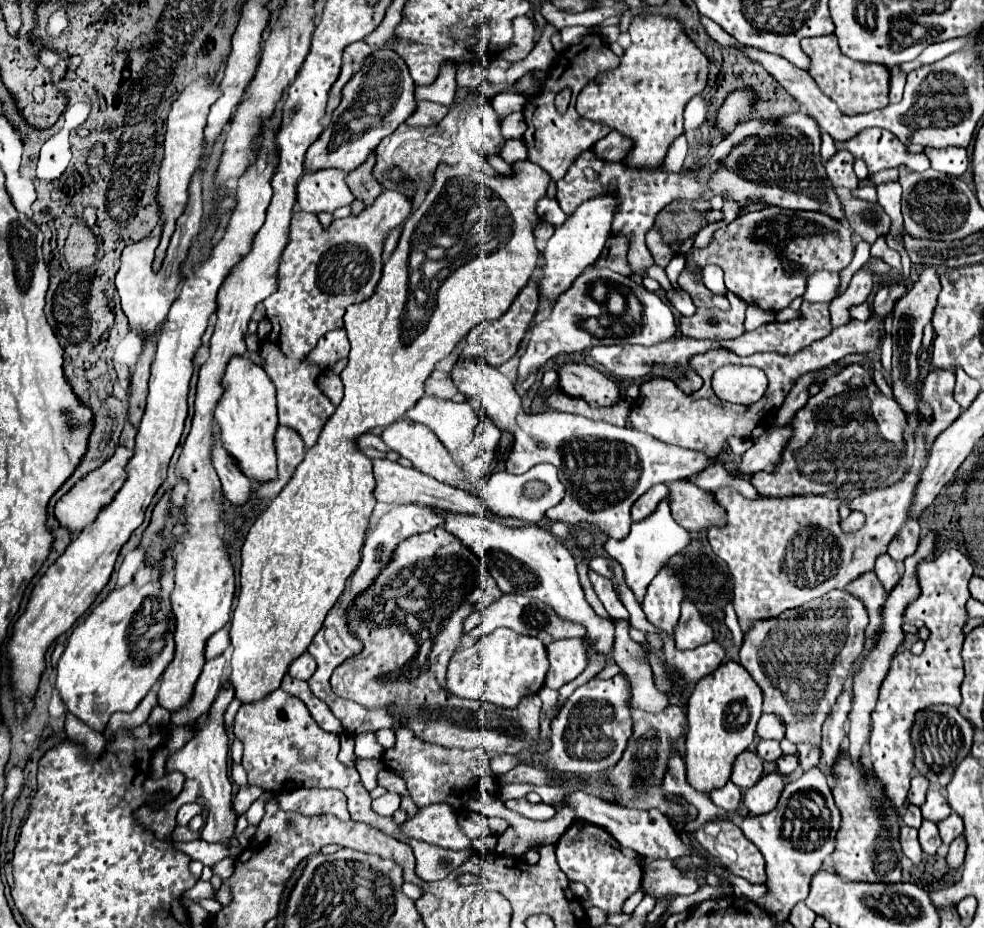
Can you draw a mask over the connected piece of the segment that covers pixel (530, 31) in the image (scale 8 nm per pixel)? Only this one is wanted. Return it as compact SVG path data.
M519 16L513 20L513 30L515 30L515 38L513 38L513 46L509 46L509 50L503 50L501 58L515 64L525 60L525 56L533 50L535 46L535 24L531 18L527 16Z

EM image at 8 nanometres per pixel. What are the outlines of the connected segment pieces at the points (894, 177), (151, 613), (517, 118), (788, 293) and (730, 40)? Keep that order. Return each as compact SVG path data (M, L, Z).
M881 171L875 174L869 174L868 179L874 185L879 185L881 183L898 181L898 171Z
M129 582L127 586L113 590L81 624L75 626L69 636L69 644L57 664L57 690L67 710L97 732L105 730L113 712L133 712L173 660L175 616L169 606L159 608L161 602L145 602L149 596L157 596L159 592L161 588L153 582L141 588Z
M521 112L509 114L509 116L501 122L501 126L503 126L505 138L517 138L517 140L521 140L523 134L525 134L525 120L523 120L523 114L521 114Z
M767 206L719 228L705 248L691 248L685 258L689 268L705 264L721 266L729 292L747 304L779 312L797 296L803 296L807 276L813 272L841 272L847 268L853 258L853 240L849 224L837 222L827 214Z
M701 16L701 23L705 27L706 32L723 47L736 47L742 48L743 44L738 42L733 36L727 34L722 28L709 18Z

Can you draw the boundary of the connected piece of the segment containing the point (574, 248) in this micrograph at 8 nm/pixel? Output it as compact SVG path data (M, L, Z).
M603 194L603 196L595 196L593 200L583 202L575 214L571 214L565 224L561 224L559 228L555 228L555 234L551 236L551 240L547 242L547 248L543 252L543 278L539 280L539 298L541 302L549 302L549 300L557 300L573 282L575 278L589 266L593 264L609 234L611 234L611 222L617 210L617 198L613 194Z

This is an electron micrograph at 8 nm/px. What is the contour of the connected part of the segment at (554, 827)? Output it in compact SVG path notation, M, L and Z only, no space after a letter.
M565 806L561 812L557 812L555 820L533 822L507 810L505 820L511 822L511 826L501 836L497 836L497 852L505 856L523 856L537 842L557 842L563 832L576 821L576 815L569 806Z

